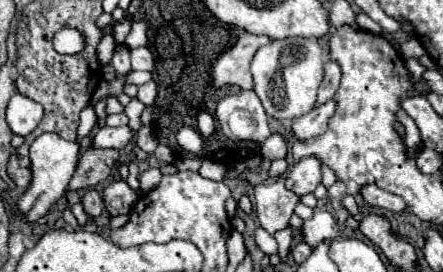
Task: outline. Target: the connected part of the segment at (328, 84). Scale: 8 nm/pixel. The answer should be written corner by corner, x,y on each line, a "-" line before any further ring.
327,61
327,63
325,63
325,77
323,77
323,81
321,81
315,107
319,107
321,103
327,103
329,99
333,99
337,87
339,87
339,79
341,79
341,69
339,69
339,65
333,63
333,61

